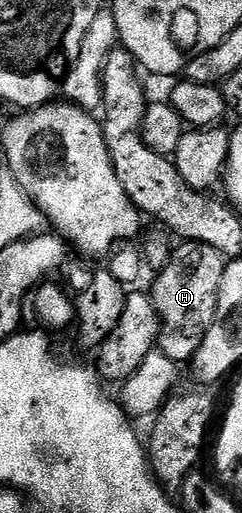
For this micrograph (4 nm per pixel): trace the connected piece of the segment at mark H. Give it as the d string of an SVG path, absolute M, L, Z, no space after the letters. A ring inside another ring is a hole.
M187 241L179 245L177 251L175 248L171 252L167 265L159 268L157 275L160 276L150 288L150 294L160 318L158 349L178 365L184 365L194 359L207 331L218 319L216 311L221 310L219 285L226 260L210 245Z

